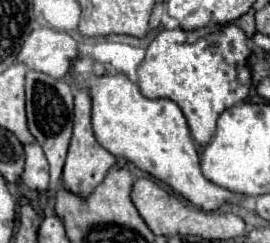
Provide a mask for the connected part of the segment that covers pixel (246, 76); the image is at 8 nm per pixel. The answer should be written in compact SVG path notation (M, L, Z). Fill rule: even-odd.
M215 23L191 33L165 29L147 47L147 55L137 69L137 85L147 99L175 101L187 119L193 141L203 147L215 135L217 117L247 99L253 83L249 69L251 53L245 31L233 23Z

